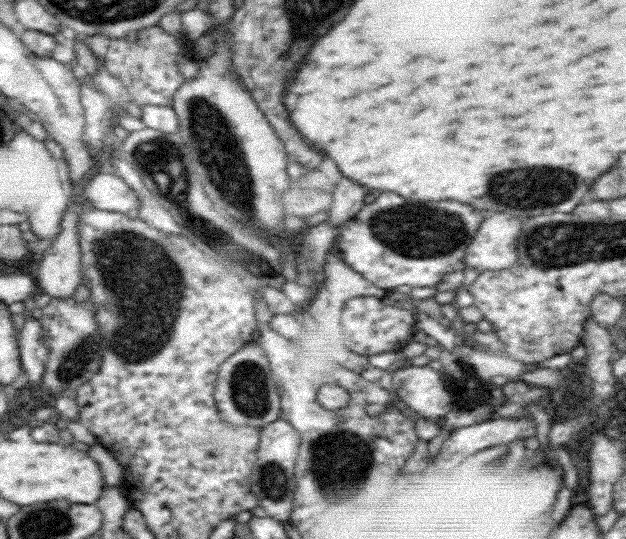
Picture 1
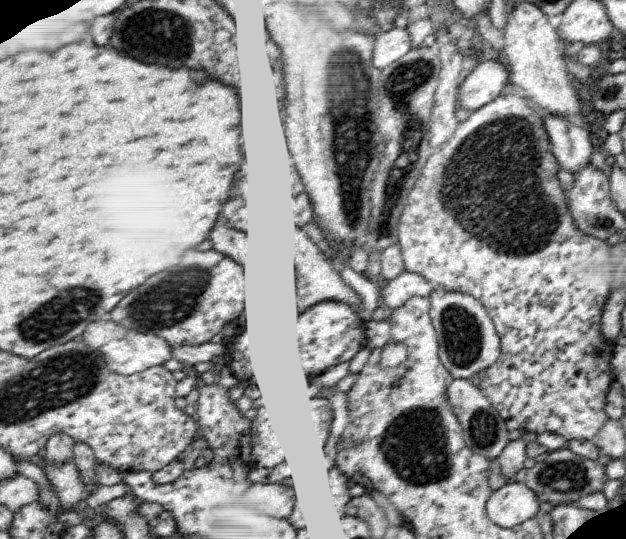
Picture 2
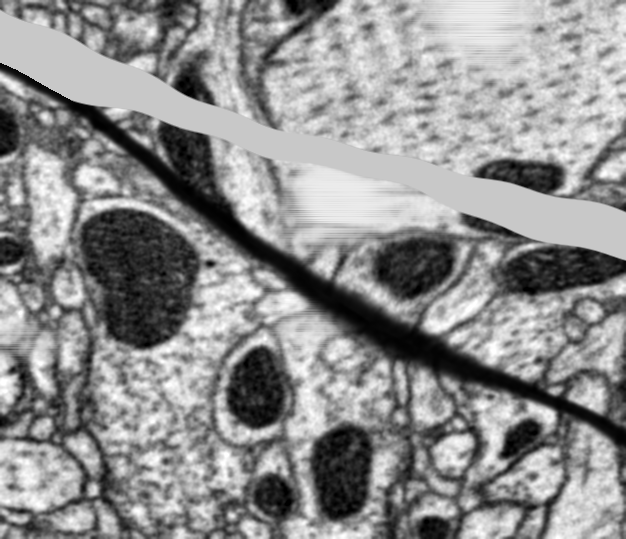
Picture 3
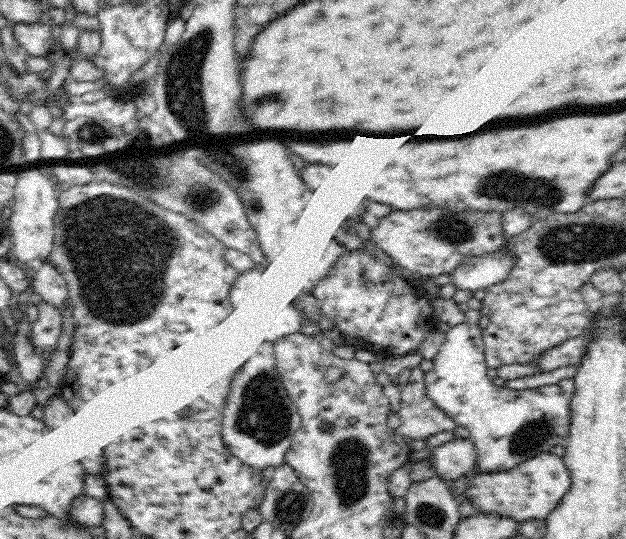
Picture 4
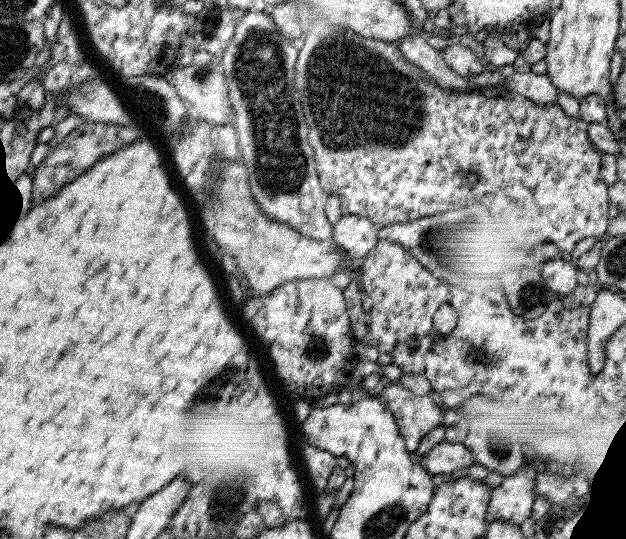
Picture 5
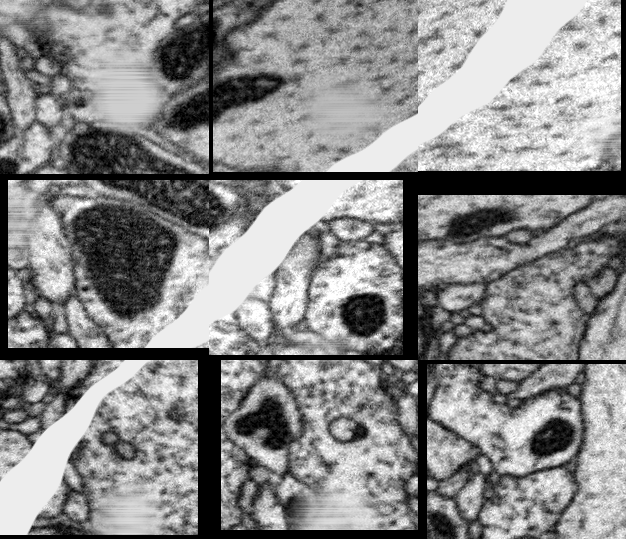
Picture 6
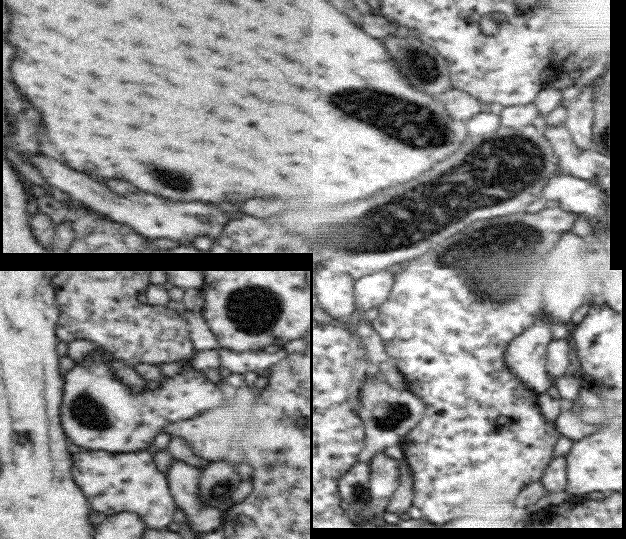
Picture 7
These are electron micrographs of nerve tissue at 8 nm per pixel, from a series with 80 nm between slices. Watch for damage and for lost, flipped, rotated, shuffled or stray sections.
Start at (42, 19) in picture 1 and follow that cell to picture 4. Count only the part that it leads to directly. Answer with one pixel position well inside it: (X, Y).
(15, 8)

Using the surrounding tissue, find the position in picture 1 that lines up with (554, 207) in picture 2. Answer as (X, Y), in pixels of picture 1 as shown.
(102, 331)

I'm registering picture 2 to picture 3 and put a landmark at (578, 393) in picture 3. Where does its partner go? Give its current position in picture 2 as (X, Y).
(109, 499)

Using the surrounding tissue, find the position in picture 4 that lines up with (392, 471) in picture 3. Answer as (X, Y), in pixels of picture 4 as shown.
(395, 466)

